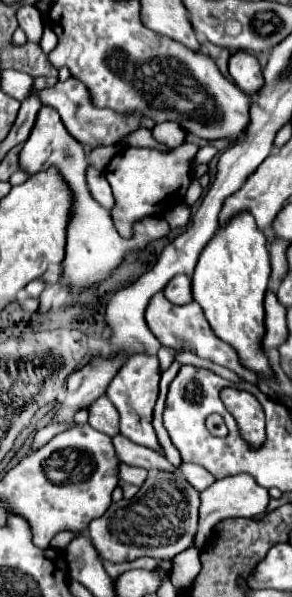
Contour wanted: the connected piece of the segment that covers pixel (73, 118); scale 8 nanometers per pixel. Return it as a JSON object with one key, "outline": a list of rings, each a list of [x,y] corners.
{"outline":[[[68,79],[64,83],[56,83],[54,87],[42,91],[42,95],[38,95],[38,99],[42,99],[42,105],[48,105],[48,107],[52,107],[52,109],[56,109],[60,113],[66,129],[70,131],[70,135],[74,139],[78,139],[82,145],[90,145],[90,147],[116,145],[130,131],[136,131],[140,127],[146,127],[146,129],[154,127],[154,123],[150,119],[142,119],[140,115],[124,117],[124,115],[116,115],[110,109],[96,109],[90,103],[90,95],[88,95],[86,87],[80,81],[76,81],[76,79]]]}

